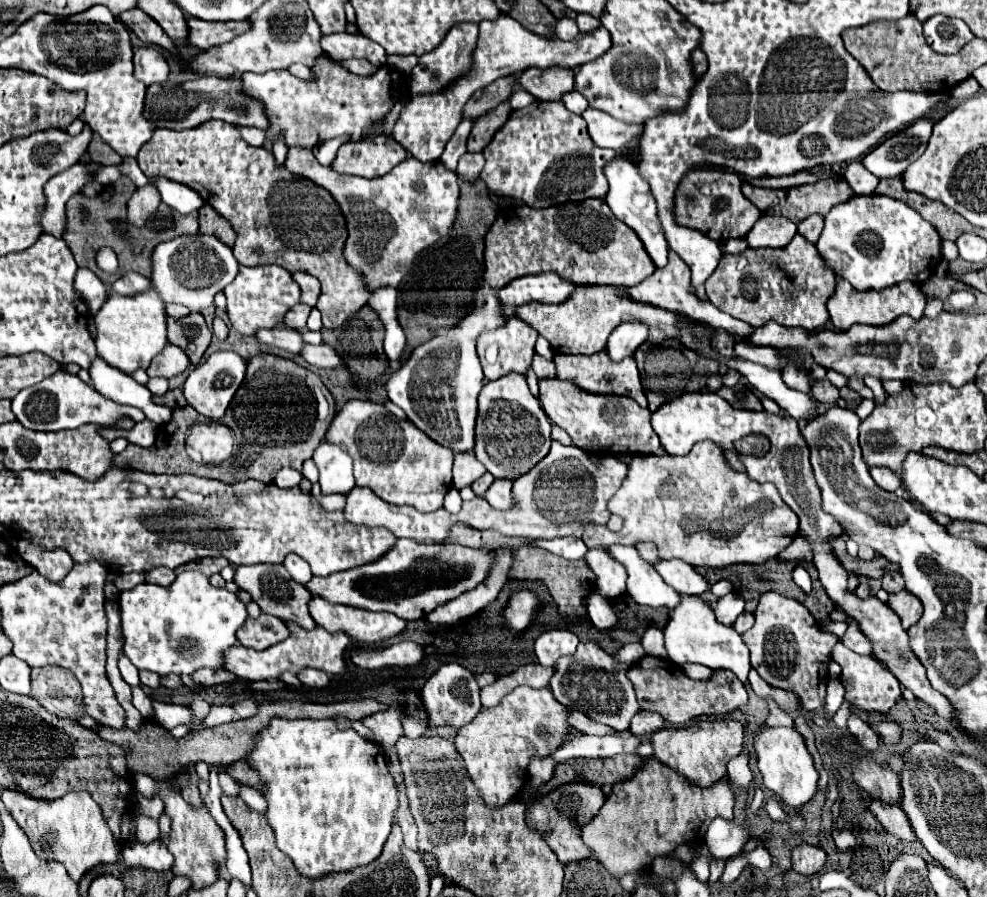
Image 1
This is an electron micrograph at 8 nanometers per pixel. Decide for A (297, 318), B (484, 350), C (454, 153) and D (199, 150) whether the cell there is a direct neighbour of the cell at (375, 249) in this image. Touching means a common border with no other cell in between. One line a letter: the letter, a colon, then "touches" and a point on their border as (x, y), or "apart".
A: apart
B: apart
C: touches (446, 166)
D: touches (342, 215)

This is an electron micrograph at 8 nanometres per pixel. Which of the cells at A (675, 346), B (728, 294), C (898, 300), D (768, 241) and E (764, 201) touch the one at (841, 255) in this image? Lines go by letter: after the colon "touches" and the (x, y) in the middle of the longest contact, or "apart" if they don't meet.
A: apart
B: touches (824, 262)
C: touches (876, 289)
D: apart
E: touches (838, 203)

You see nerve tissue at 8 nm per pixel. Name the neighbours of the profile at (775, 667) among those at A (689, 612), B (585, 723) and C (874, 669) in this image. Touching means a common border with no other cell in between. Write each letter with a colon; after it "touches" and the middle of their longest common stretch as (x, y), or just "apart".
A: touches (748, 650)
B: apart
C: touches (831, 649)

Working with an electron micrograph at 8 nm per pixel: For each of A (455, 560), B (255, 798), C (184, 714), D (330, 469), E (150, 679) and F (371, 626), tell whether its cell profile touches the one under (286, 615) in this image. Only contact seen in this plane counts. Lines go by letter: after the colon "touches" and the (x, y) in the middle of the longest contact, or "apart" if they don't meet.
A: touches (308, 589)
B: apart
C: apart
D: apart
E: apart
F: touches (310, 612)

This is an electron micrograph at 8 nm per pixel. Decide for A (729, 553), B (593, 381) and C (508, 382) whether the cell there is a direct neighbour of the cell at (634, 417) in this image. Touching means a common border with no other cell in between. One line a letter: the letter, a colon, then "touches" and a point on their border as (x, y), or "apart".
A: touches (650, 454)
B: touches (601, 393)
C: touches (545, 411)

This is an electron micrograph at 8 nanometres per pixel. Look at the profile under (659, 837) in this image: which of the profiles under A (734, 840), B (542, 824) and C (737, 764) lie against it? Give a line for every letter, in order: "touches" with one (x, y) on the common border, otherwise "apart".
A: touches (710, 822)
B: touches (588, 821)
C: touches (729, 782)

